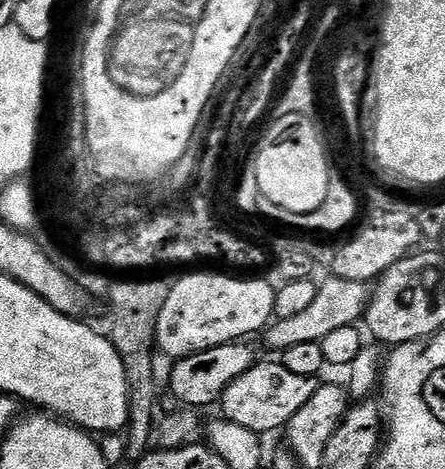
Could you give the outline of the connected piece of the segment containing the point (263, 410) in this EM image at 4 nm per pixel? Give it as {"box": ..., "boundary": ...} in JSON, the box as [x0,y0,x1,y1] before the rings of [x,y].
{"box":[218,362,321,434],"boundary":[[[257,362],[252,365],[242,378],[234,378],[230,386],[220,396],[218,408],[221,408],[223,419],[234,422],[238,426],[246,426],[246,430],[257,434],[264,432],[276,432],[287,429],[290,418],[310,402],[310,397],[314,395],[314,390],[320,388],[321,381],[315,376],[302,378],[298,374],[290,374],[283,363],[263,364]]]}

